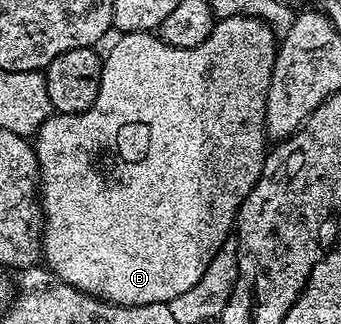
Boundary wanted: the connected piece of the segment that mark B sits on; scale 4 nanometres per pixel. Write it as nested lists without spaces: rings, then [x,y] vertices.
[[[246,16],[221,18],[213,26],[210,36],[198,48],[174,48],[152,32],[120,34],[117,42],[103,55],[102,80],[98,96],[88,110],[80,114],[57,114],[40,123],[34,135],[36,165],[39,177],[44,177],[42,194],[42,258],[47,269],[66,284],[78,288],[83,294],[92,294],[102,302],[119,306],[142,304],[171,304],[175,298],[188,292],[202,280],[202,272],[233,233],[236,213],[246,196],[258,184],[266,157],[266,96],[270,92],[272,69],[276,59],[278,34],[264,21]]]

